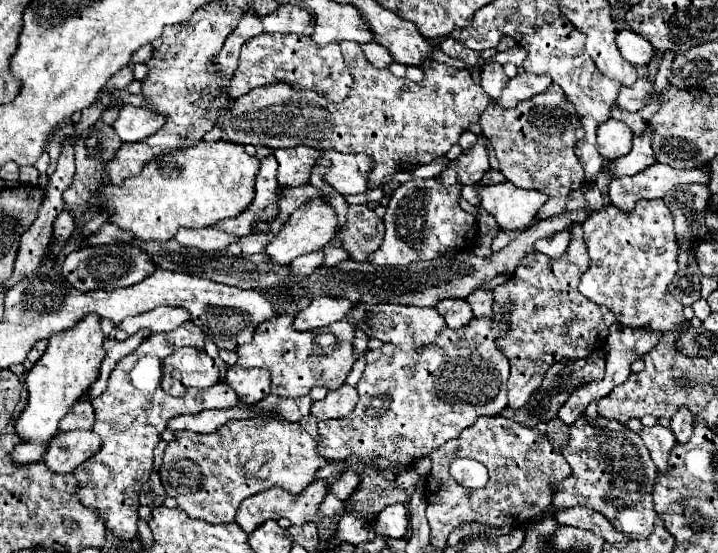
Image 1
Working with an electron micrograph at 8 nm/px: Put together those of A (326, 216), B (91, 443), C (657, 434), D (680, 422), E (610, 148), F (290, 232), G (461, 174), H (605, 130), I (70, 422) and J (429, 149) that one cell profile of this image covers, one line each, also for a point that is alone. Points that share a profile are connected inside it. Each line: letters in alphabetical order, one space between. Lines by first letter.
A F
B
C
D
E H
G
I
J

